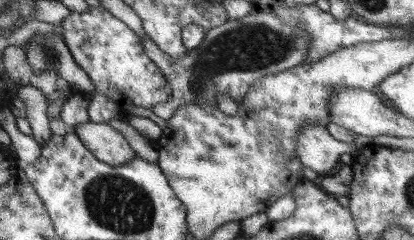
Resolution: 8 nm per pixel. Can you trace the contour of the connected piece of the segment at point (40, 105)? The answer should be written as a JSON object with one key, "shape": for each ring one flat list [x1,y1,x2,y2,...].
{"shape":[[19,86,17,96,25,103,25,117,30,123,33,138,43,147,52,136,50,120,47,117,49,97,37,87]]}

